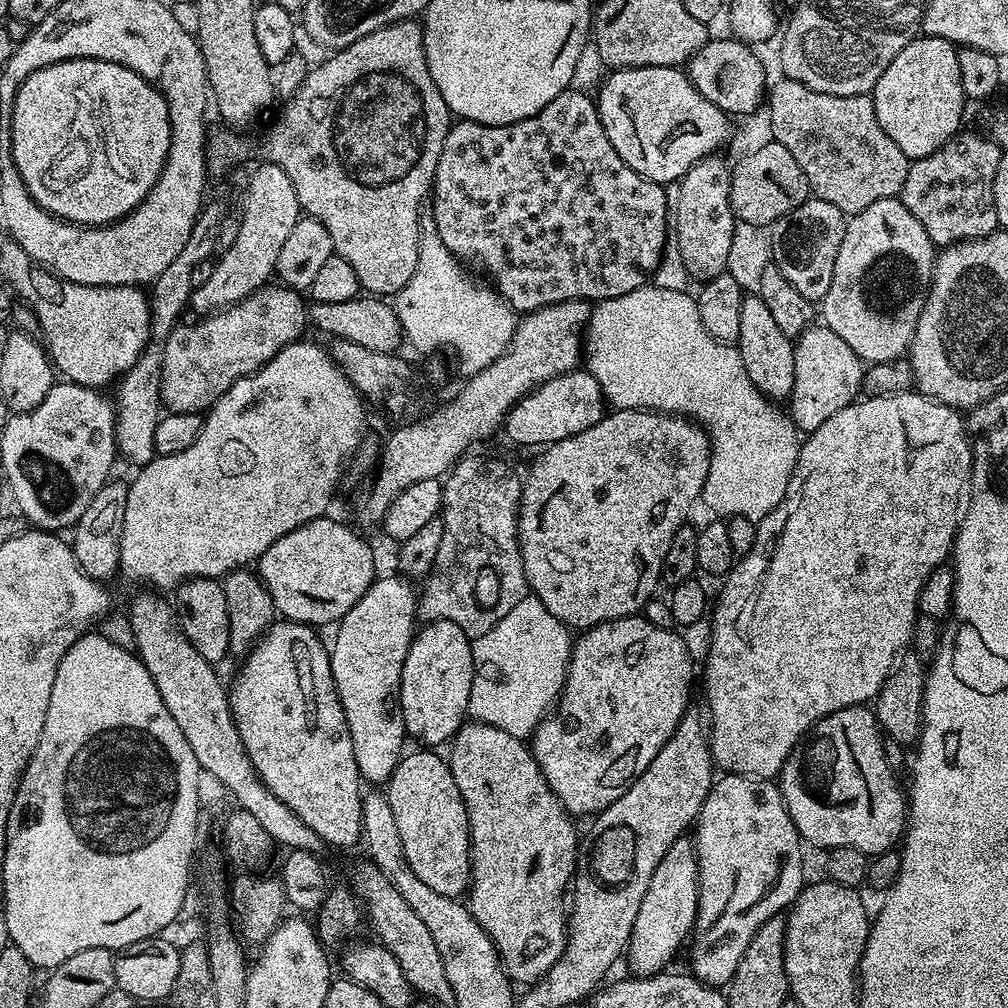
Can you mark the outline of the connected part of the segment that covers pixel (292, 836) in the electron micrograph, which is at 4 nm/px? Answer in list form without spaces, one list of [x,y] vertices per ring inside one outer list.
[[[148,592],[138,593],[126,609],[128,620],[134,626],[135,652],[146,670],[150,670],[150,678],[154,678],[154,686],[158,686],[166,710],[170,710],[174,722],[178,722],[178,730],[182,730],[186,742],[190,742],[201,773],[208,775],[209,772],[236,799],[238,807],[249,812],[258,821],[258,826],[270,834],[273,845],[280,847],[281,844],[284,850],[297,848],[319,853],[325,847],[324,840],[318,838],[286,802],[279,800],[254,770],[228,705],[226,684],[220,681],[217,669],[194,650],[194,642],[186,638],[175,607],[160,597],[163,595]]]

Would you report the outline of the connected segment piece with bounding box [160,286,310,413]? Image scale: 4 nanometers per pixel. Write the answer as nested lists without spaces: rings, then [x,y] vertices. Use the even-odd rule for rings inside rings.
[[[265,286],[259,288],[251,296],[233,304],[230,308],[222,308],[218,312],[196,318],[193,324],[177,323],[162,341],[164,361],[160,375],[160,398],[168,412],[198,412],[215,404],[219,396],[224,396],[234,382],[244,376],[257,372],[263,364],[270,362],[288,344],[294,344],[305,335],[304,327],[310,324],[310,308],[299,291],[287,286]]]

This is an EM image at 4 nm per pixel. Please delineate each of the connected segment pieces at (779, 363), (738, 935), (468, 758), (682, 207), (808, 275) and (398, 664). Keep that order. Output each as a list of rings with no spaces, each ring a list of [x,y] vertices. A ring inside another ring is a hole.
[[[758,294],[745,295],[738,338],[734,343],[742,354],[742,366],[746,366],[750,382],[758,386],[760,393],[773,402],[787,401],[794,386],[794,340],[793,337],[782,334],[782,329],[774,323],[766,302],[762,302]]]
[[[724,774],[724,776],[713,783],[712,788],[706,794],[706,802],[702,802],[702,810],[696,816],[694,825],[694,843],[696,845],[696,857],[698,858],[698,878],[700,879],[700,897],[696,907],[696,927],[690,937],[690,948],[692,944],[692,968],[691,975],[695,976],[704,984],[713,986],[727,985],[729,980],[734,978],[734,970],[738,970],[738,962],[746,954],[746,946],[750,946],[750,940],[754,934],[772,916],[779,916],[785,910],[792,907],[792,904],[800,897],[800,892],[806,886],[804,880],[804,852],[802,841],[790,814],[784,805],[784,799],[779,787],[771,779],[747,774]]]
[[[465,722],[460,725],[455,736],[450,741],[452,753],[447,753],[446,759],[450,770],[454,774],[454,782],[458,782],[458,790],[462,794],[462,802],[466,806],[468,815],[468,833],[472,843],[472,875],[466,893],[466,903],[468,909],[472,911],[472,916],[486,930],[486,934],[494,942],[494,946],[500,952],[500,961],[504,963],[504,971],[517,985],[531,986],[537,980],[543,979],[556,962],[562,958],[564,947],[568,945],[568,920],[566,919],[566,893],[573,883],[576,875],[576,865],[578,863],[578,832],[573,817],[564,809],[558,797],[550,790],[538,762],[532,756],[531,747],[521,737],[514,734],[506,734],[506,730],[498,730],[498,726],[489,724],[477,724],[475,722]]]
[[[713,154],[693,164],[692,169],[680,177],[680,189],[676,196],[674,192],[674,244],[676,240],[680,247],[680,260],[696,282],[709,280],[725,272],[730,244],[738,223],[730,202],[730,164],[720,158]]]
[[[809,198],[794,210],[787,212],[781,220],[771,225],[773,230],[772,259],[786,274],[786,282],[802,294],[802,298],[813,302],[823,301],[830,282],[834,282],[834,262],[838,262],[838,246],[842,246],[842,234],[846,214],[830,202]]]
[[[391,574],[383,580],[383,578],[377,578],[373,580],[371,586],[366,590],[366,594],[362,594],[362,598],[358,598],[358,602],[354,602],[354,606],[342,619],[338,622],[338,627],[335,629],[336,641],[330,644],[330,659],[332,662],[332,677],[334,678],[334,686],[338,690],[340,695],[340,701],[344,707],[344,713],[346,714],[346,722],[348,723],[348,729],[352,735],[352,741],[354,742],[354,758],[358,762],[358,770],[360,771],[361,781],[370,783],[372,786],[384,786],[387,785],[388,779],[394,774],[396,769],[396,763],[401,758],[402,753],[405,751],[404,740],[406,741],[406,733],[404,731],[404,715],[400,709],[400,683],[402,682],[402,666],[406,662],[406,654],[410,650],[412,645],[412,637],[416,635],[418,631],[418,592],[415,587],[407,579],[401,578],[399,575]]]

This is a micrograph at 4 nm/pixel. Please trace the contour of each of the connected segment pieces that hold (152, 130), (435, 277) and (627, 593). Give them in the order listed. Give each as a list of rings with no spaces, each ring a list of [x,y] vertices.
[[[82,58],[81,60],[63,60],[57,64],[46,66],[42,70],[34,70],[34,74],[27,76],[22,82],[22,86],[16,91],[10,111],[12,114],[10,125],[12,157],[26,190],[32,195],[34,202],[38,202],[38,206],[42,206],[50,215],[56,216],[59,220],[67,220],[69,224],[107,226],[129,216],[158,182],[172,145],[170,110],[163,92],[159,92],[146,78],[142,78],[134,70],[130,70],[118,62]]]
[[[428,226],[421,231],[420,249],[418,250],[418,266],[414,270],[414,278],[402,286],[402,290],[394,297],[396,317],[400,323],[400,330],[405,341],[408,340],[420,352],[432,352],[435,348],[449,348],[456,355],[456,364],[460,367],[461,377],[476,376],[486,366],[490,366],[510,346],[516,333],[518,313],[503,300],[499,292],[491,286],[479,284],[472,280],[468,272],[464,272],[465,265],[456,259],[442,242],[435,227]]]
[[[617,408],[609,411],[594,426],[582,430],[582,434],[574,434],[570,438],[560,440],[556,444],[547,445],[544,452],[528,468],[520,489],[520,510],[516,518],[516,533],[520,539],[522,566],[528,579],[531,595],[537,596],[562,623],[572,630],[587,630],[607,620],[617,620],[623,616],[635,616],[653,599],[656,583],[659,585],[664,570],[664,559],[670,550],[670,542],[674,542],[674,534],[689,519],[688,511],[692,508],[692,500],[699,501],[704,494],[706,474],[710,470],[712,442],[707,432],[699,424],[683,416],[673,416],[667,412],[653,412],[643,408]]]

